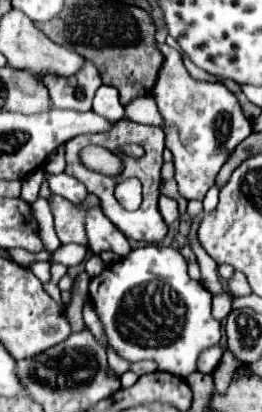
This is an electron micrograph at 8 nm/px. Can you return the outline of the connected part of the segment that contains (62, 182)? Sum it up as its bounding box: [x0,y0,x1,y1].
[48,173,88,205]

